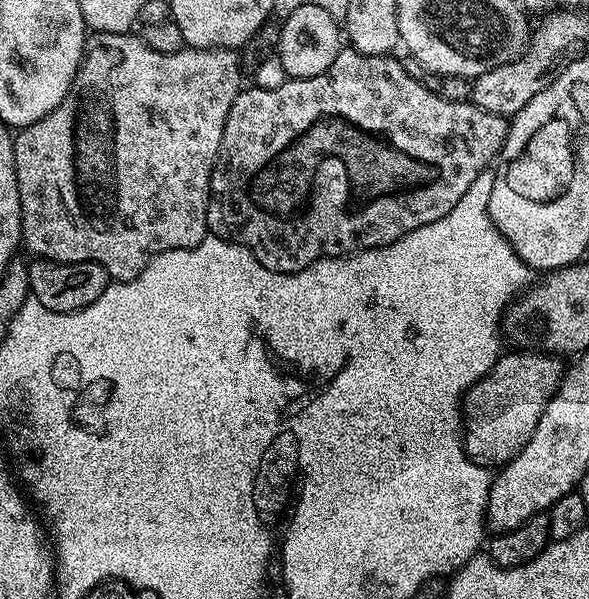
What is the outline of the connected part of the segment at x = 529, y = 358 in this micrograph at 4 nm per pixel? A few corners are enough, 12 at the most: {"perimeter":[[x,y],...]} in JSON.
{"perimeter":[[501,353],[462,403],[464,451],[504,466],[526,448],[565,363]]}

